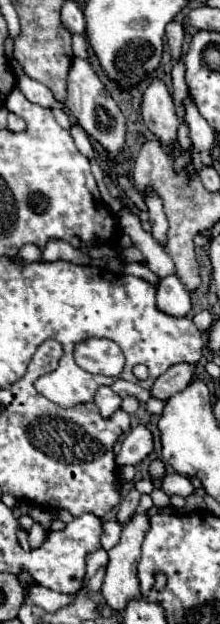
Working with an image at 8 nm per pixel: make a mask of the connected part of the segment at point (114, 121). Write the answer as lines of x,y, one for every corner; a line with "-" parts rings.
75,59
69,71
69,97
65,101
65,105
71,109
71,113
77,117
79,125
87,131
89,137
93,137
95,141
99,141
107,153
109,153
109,169
115,169
117,163
117,155
125,143
125,115
121,113
121,109
117,107
117,103
111,99
111,95
105,91
103,83
99,81
99,77
95,75
95,71
91,69
91,65
85,59

